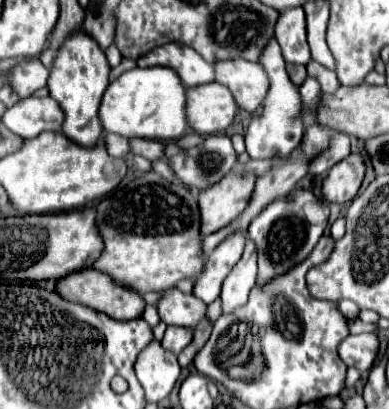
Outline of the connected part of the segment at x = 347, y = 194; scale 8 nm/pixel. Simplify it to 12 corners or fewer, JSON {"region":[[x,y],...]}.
{"region":[[347,155],[323,181],[329,203],[351,201],[365,177],[361,155]]}

